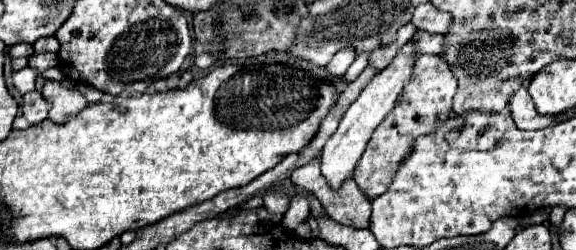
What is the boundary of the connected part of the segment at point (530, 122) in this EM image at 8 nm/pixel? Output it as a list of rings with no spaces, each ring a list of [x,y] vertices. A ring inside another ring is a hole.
[[[524,87],[512,95],[508,107],[512,109],[512,119],[520,129],[546,129],[558,123],[558,115],[540,115],[536,111],[530,93]]]

